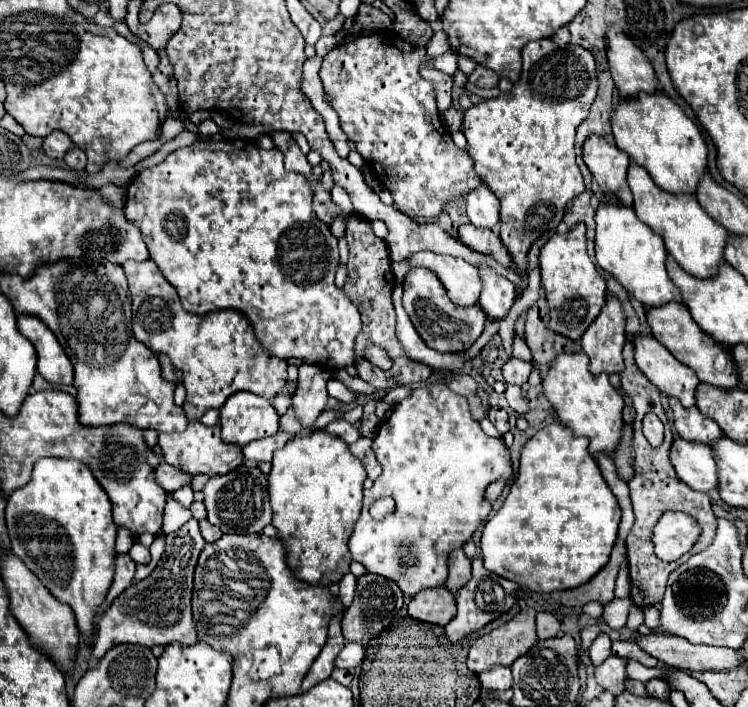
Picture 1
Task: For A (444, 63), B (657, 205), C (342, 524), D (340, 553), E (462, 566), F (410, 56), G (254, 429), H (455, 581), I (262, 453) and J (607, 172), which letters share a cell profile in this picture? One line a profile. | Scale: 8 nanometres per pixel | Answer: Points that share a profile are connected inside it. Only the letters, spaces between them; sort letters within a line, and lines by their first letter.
A
B
C D
E H
F
G
I
J

